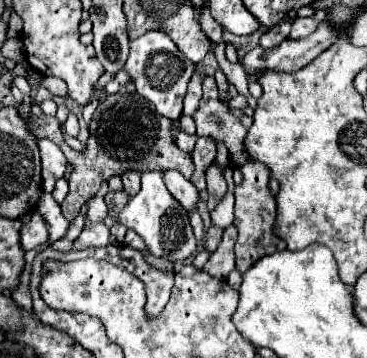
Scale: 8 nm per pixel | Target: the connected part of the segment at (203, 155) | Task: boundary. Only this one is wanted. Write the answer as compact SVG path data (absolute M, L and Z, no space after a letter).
M197 138L195 142L195 150L191 152L193 164L195 164L195 172L191 176L191 182L195 184L197 190L205 190L205 168L215 160L215 142L213 138Z

